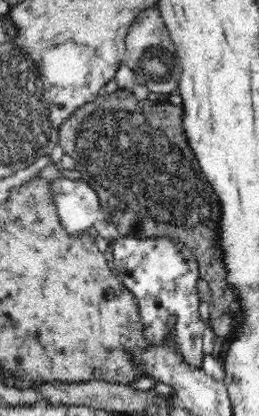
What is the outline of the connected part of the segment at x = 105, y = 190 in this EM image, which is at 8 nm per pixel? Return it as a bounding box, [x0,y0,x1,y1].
[59,90,238,337]

